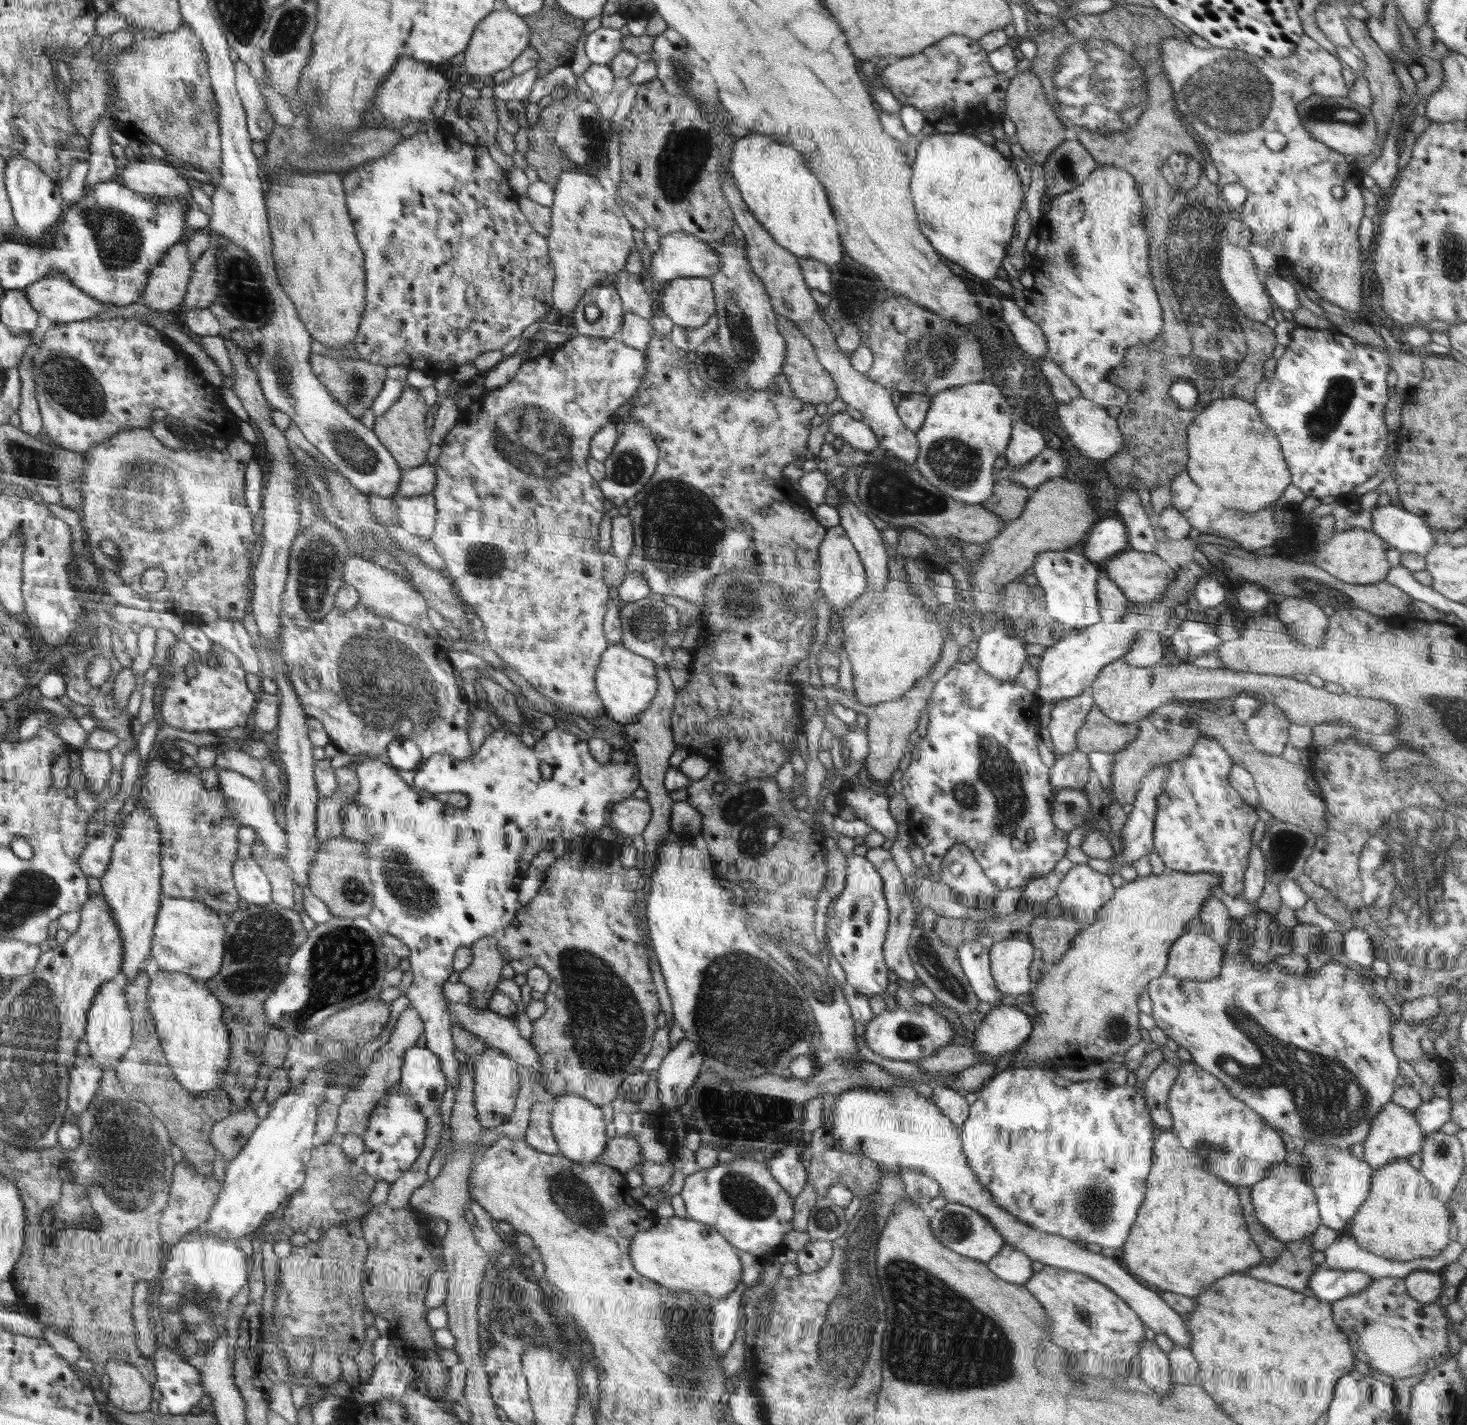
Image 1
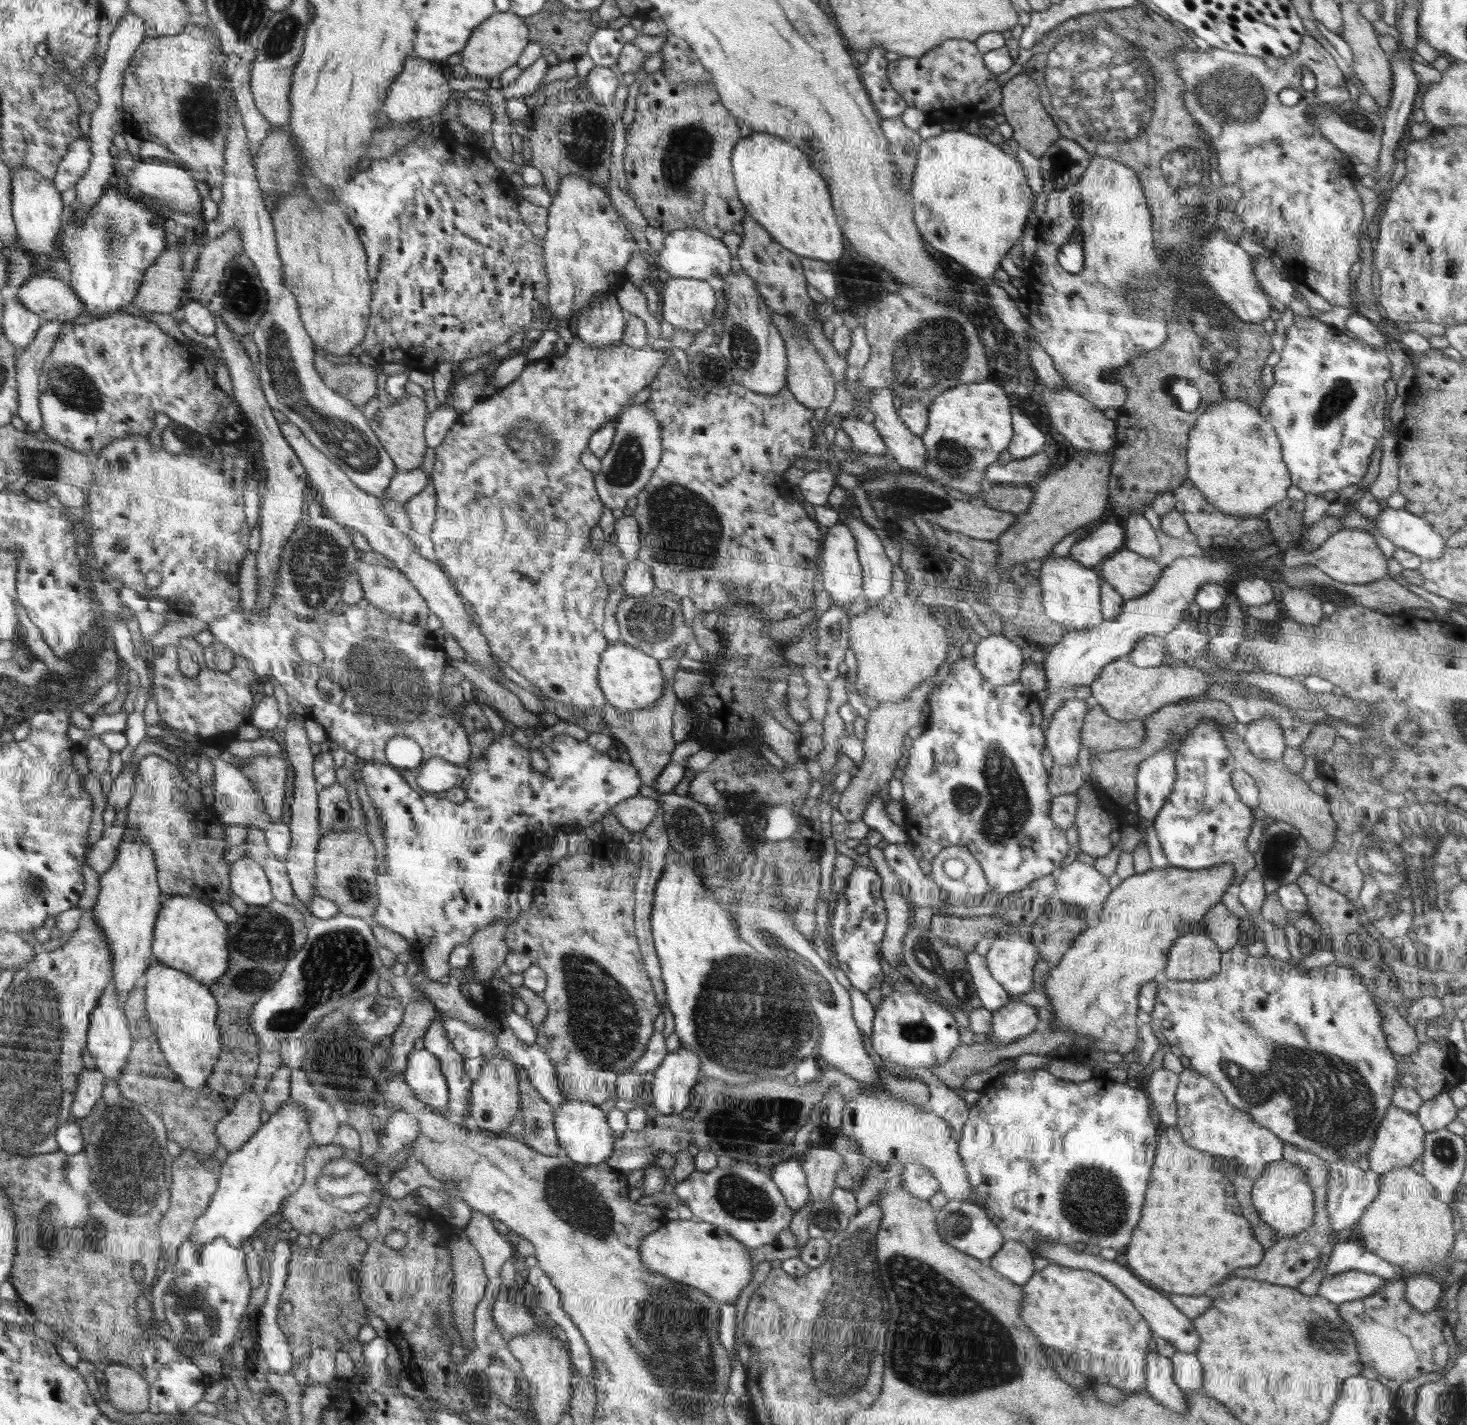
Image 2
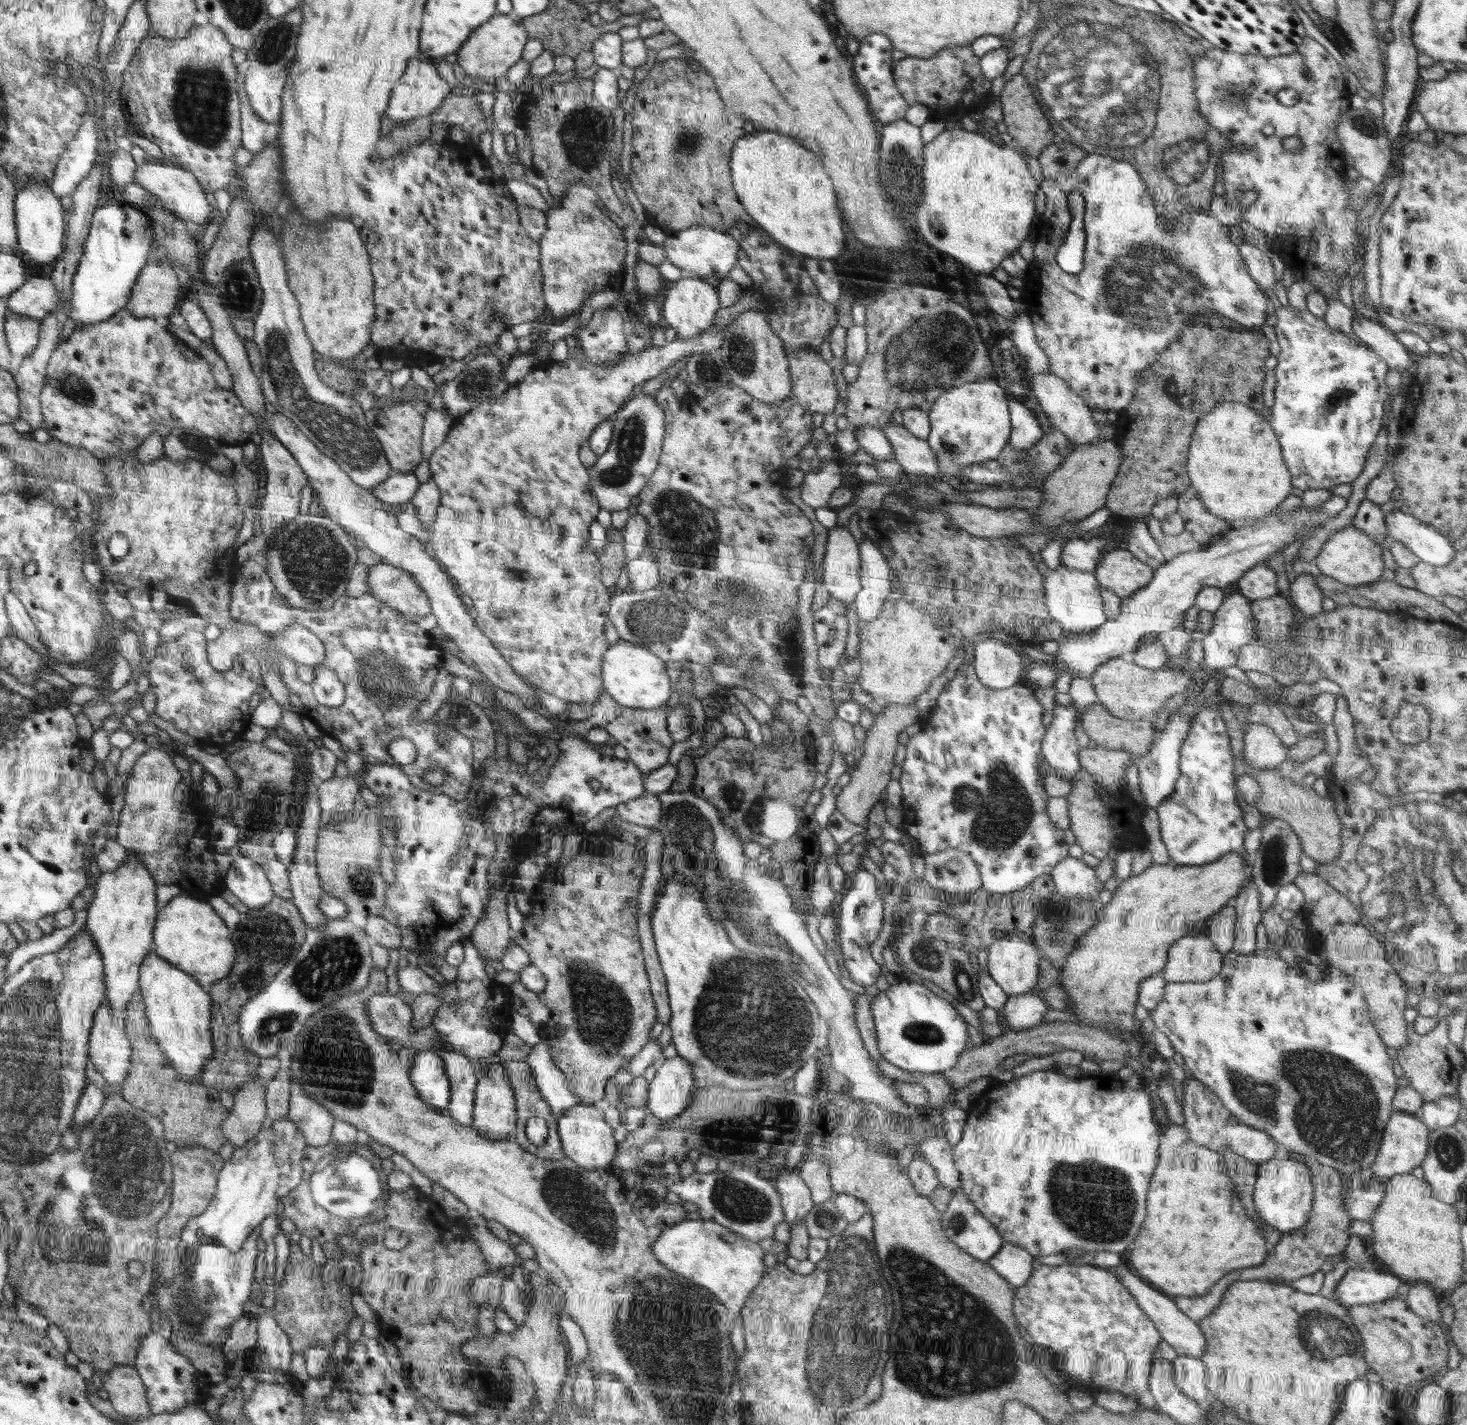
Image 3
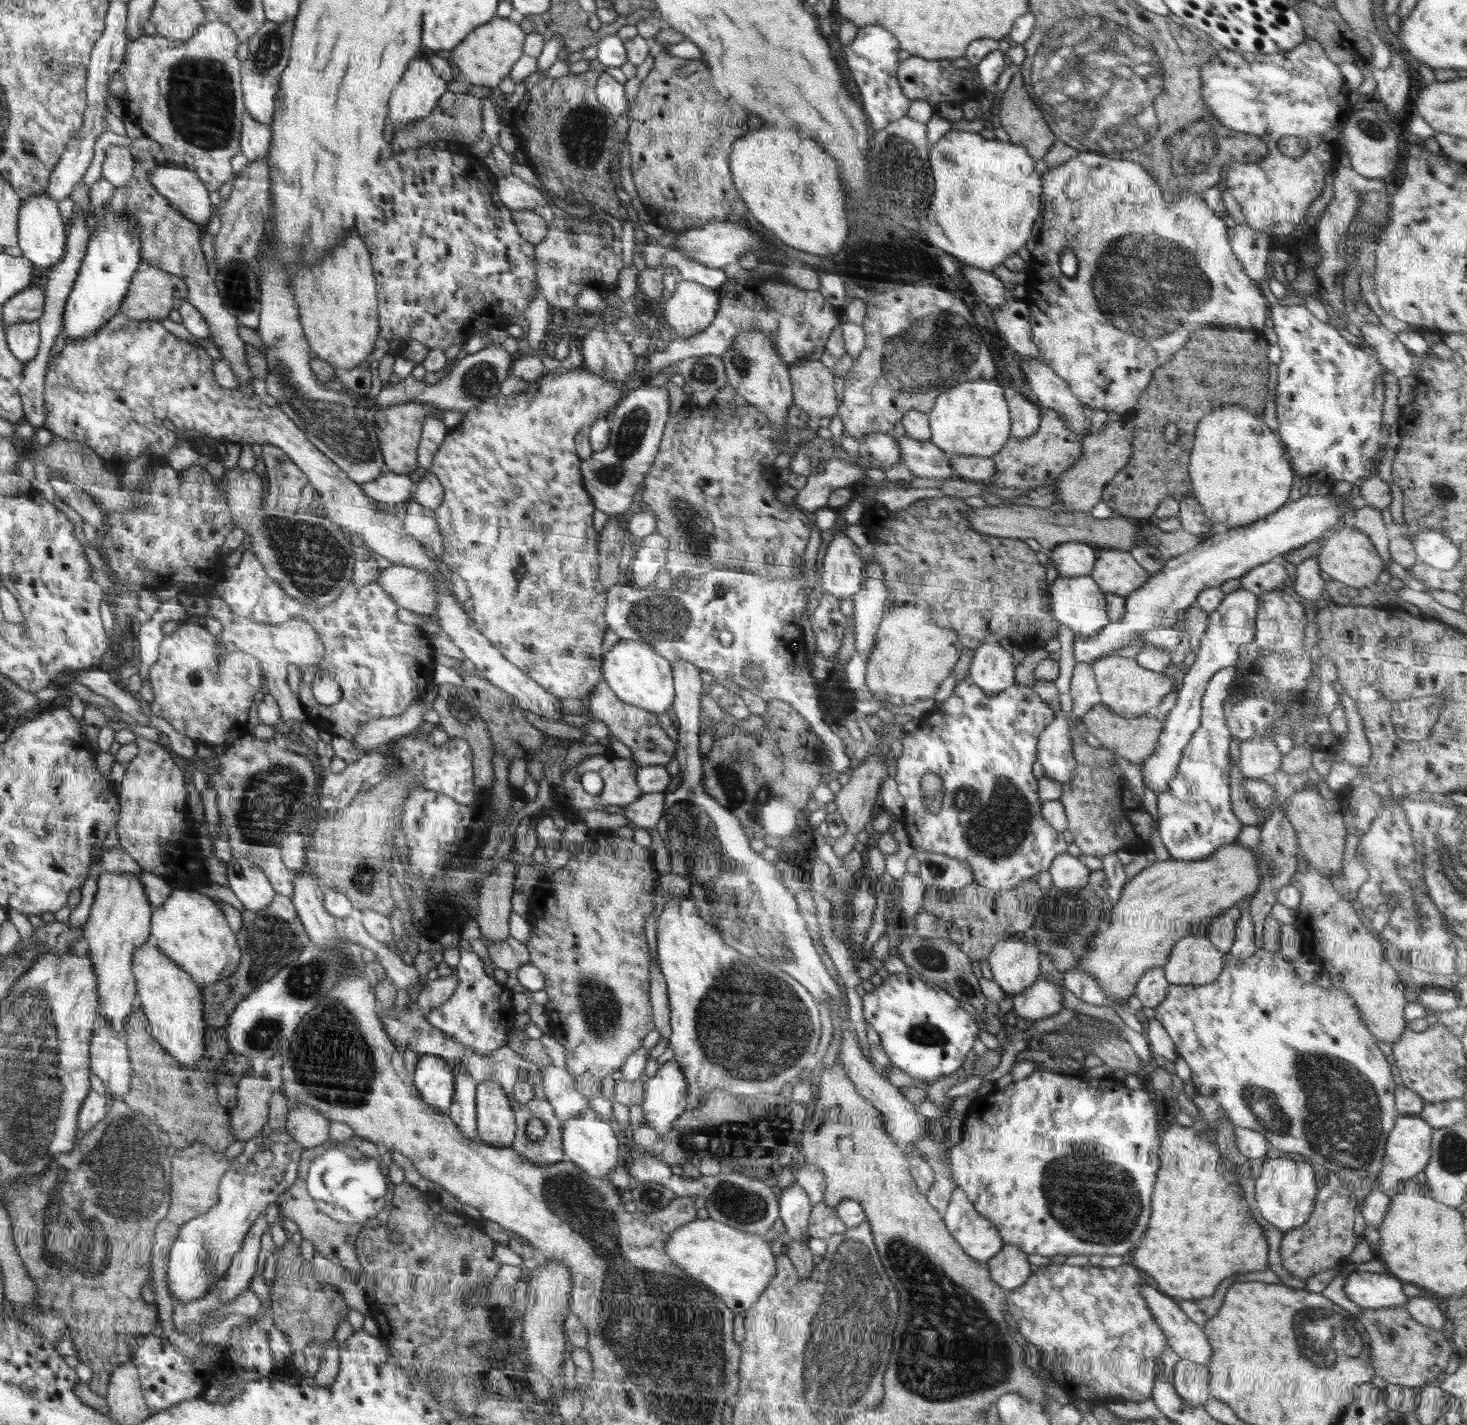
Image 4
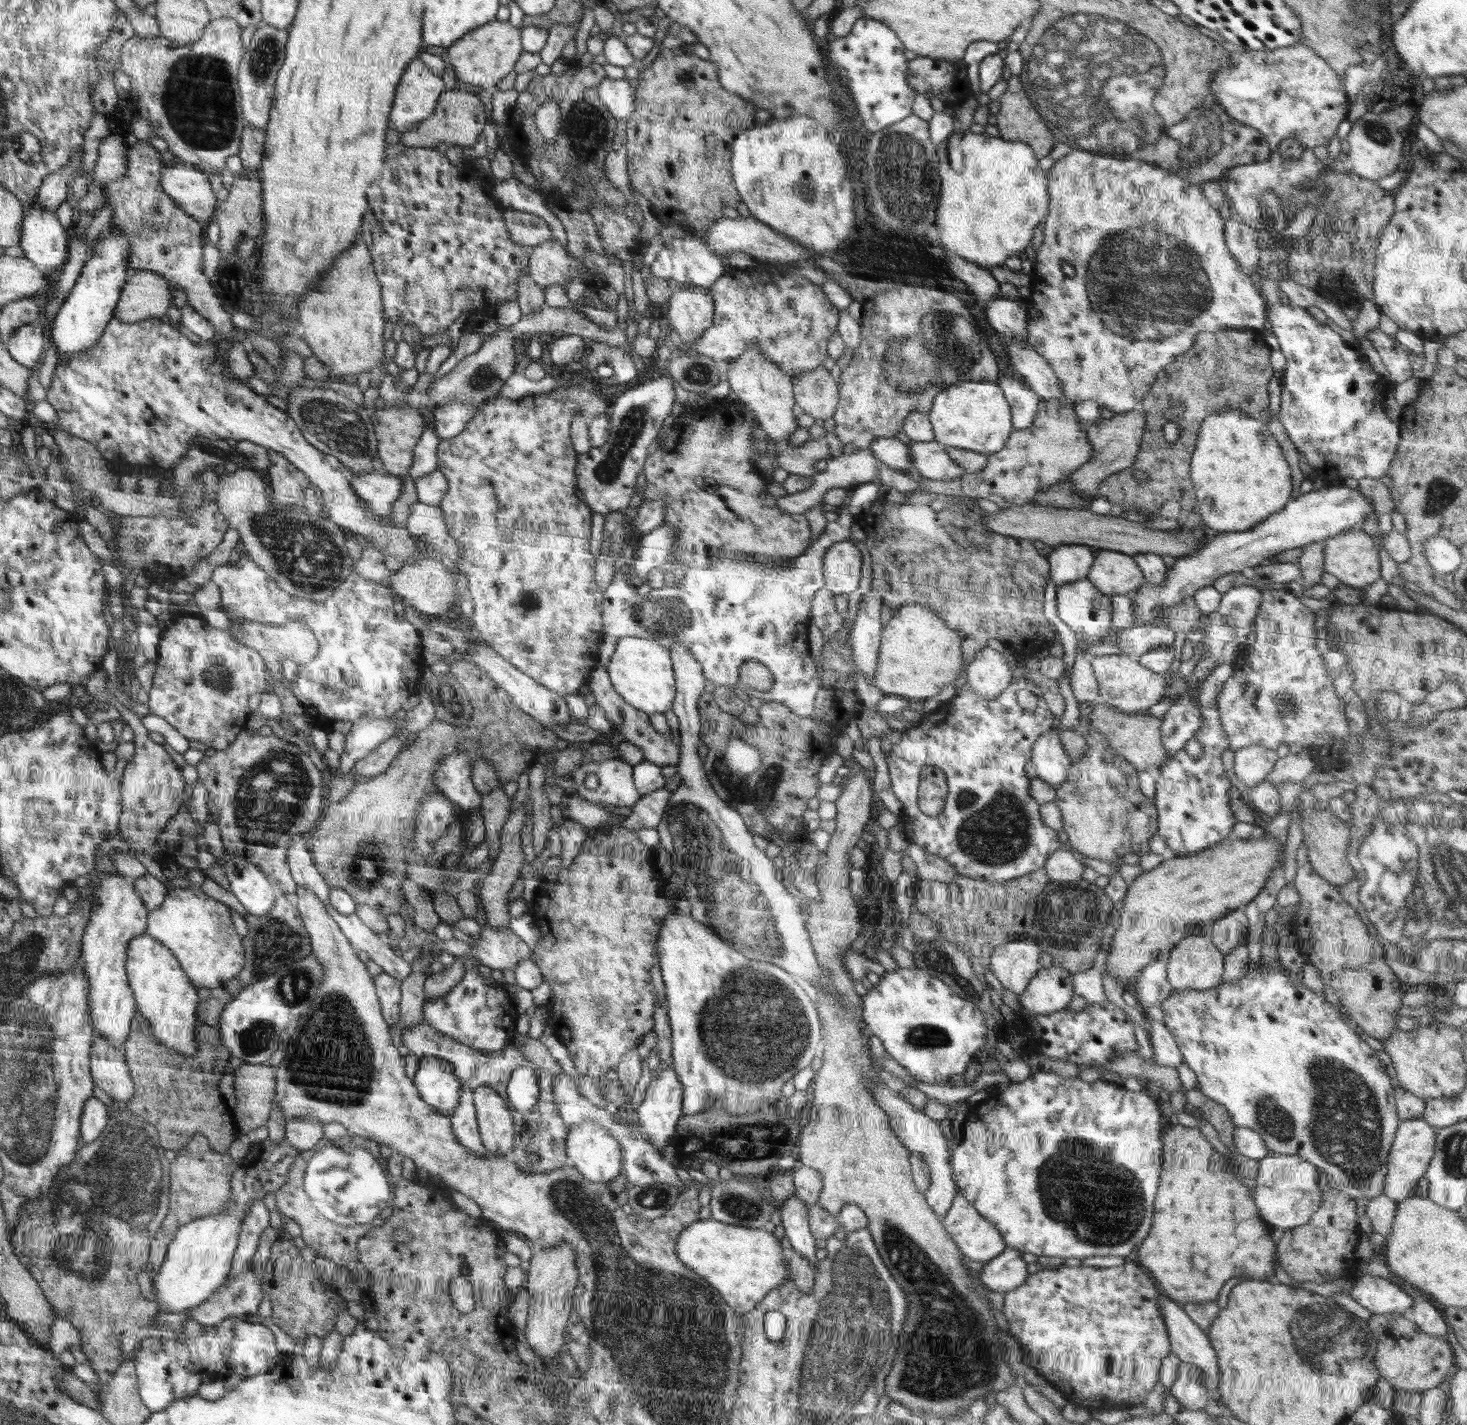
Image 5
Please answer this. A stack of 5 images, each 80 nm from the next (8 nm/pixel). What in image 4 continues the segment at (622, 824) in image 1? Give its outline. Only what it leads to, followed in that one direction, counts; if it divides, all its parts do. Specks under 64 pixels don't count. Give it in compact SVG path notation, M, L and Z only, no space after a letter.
M665 792L642 794L634 802L623 806L623 816L637 828L654 828L666 811Z

